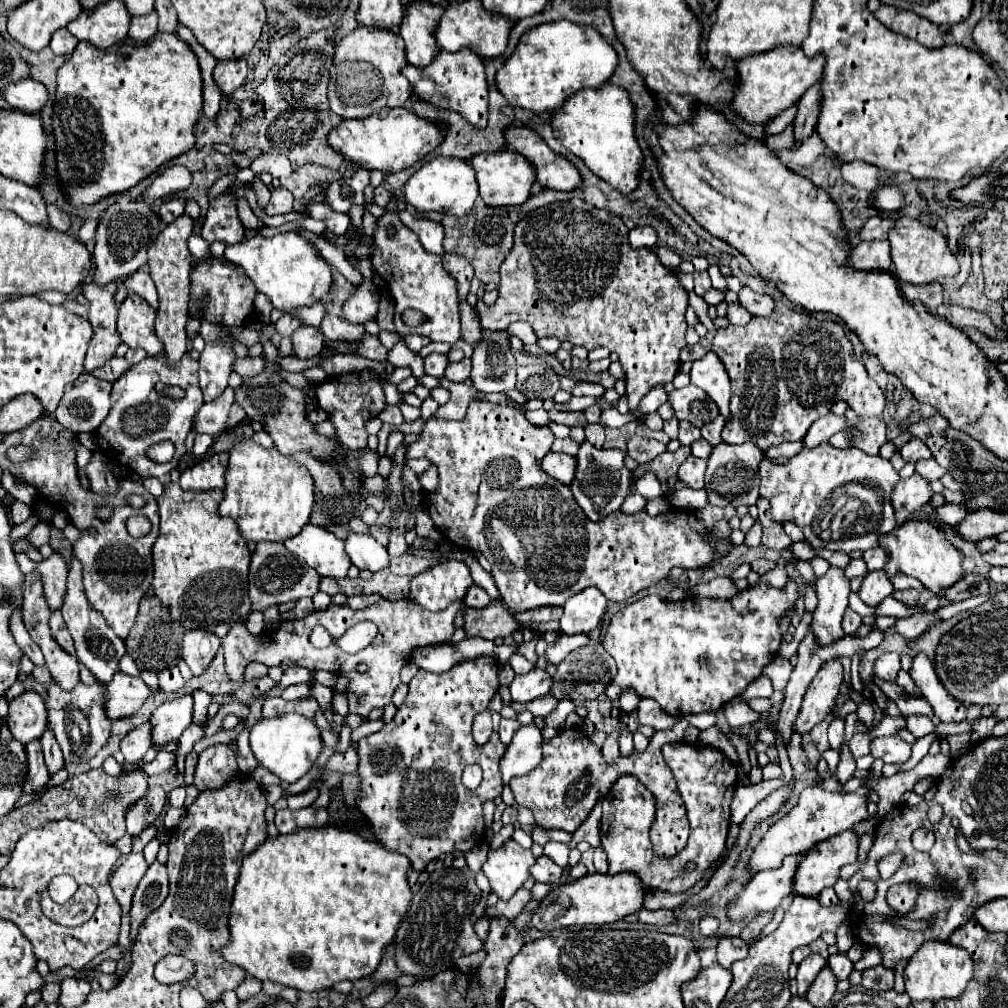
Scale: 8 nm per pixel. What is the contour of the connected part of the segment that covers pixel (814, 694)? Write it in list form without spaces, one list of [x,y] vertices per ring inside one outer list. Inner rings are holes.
[[[826,661],[816,677],[812,679],[810,687],[806,689],[802,707],[798,711],[798,717],[794,721],[794,731],[796,733],[808,733],[812,727],[822,723],[826,715],[832,711],[836,705],[836,697],[840,693],[840,683],[842,683],[842,665],[840,661]]]

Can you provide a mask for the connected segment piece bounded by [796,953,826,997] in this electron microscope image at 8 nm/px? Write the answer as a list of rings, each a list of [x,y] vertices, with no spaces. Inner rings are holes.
[[[810,953],[800,965],[798,965],[798,995],[804,997],[804,993],[808,991],[808,985],[812,985],[812,981],[816,979],[816,975],[826,967],[826,959],[818,953]]]

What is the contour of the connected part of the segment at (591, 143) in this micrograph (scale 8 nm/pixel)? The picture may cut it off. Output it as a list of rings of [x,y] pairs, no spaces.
[[[600,85],[596,89],[582,89],[568,97],[560,109],[552,111],[554,137],[602,181],[620,193],[632,193],[640,181],[642,151],[634,137],[634,113],[628,93],[616,85]]]

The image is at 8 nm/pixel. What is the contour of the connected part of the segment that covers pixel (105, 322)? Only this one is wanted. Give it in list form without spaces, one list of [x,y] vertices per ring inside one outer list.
[[[122,281],[104,285],[104,289],[100,289],[100,285],[96,283],[82,287],[82,293],[88,299],[88,321],[94,329],[84,361],[84,373],[92,373],[94,369],[102,367],[108,359],[114,357],[118,345],[122,343],[120,333],[116,331],[116,303],[114,303],[114,291],[118,283]]]

